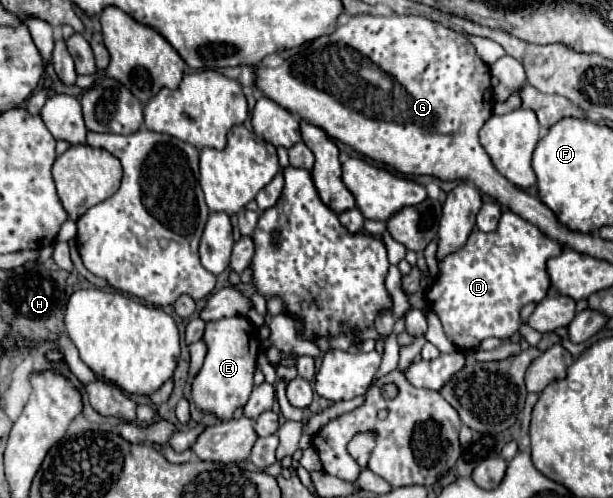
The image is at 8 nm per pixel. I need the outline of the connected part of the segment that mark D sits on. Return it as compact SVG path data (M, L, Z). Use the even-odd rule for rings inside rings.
M504 211L498 223L498 229L492 233L484 233L474 229L468 235L468 241L462 249L446 255L444 259L438 259L440 275L432 281L432 285L426 289L426 299L432 303L432 311L442 321L444 333L450 339L450 343L458 351L470 351L480 341L488 337L512 337L520 327L520 311L530 301L542 301L548 295L550 289L550 277L546 271L546 261L560 255L562 245L554 239L548 239L538 227L532 227L532 223L520 219L520 215L512 211Z

